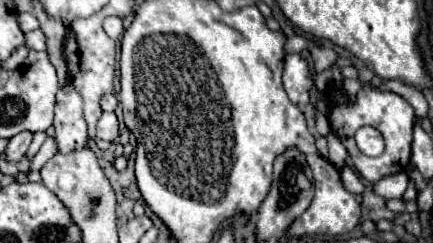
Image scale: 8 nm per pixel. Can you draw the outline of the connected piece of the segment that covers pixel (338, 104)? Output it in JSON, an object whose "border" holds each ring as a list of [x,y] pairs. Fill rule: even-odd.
{"border":[[[340,89],[330,91],[330,127],[332,131],[342,139],[344,147],[348,149],[348,155],[354,161],[356,171],[370,183],[376,183],[378,179],[386,177],[386,175],[394,175],[400,171],[406,171],[406,167],[410,165],[410,147],[412,147],[412,125],[414,125],[414,109],[412,105],[392,93],[392,91],[378,91],[378,89],[362,89],[358,93],[358,101],[354,105],[350,105],[346,101],[346,95]],[[362,125],[372,125],[376,127],[386,143],[386,149],[380,157],[366,157],[358,151],[356,143],[354,143],[354,133],[362,127]]]}

